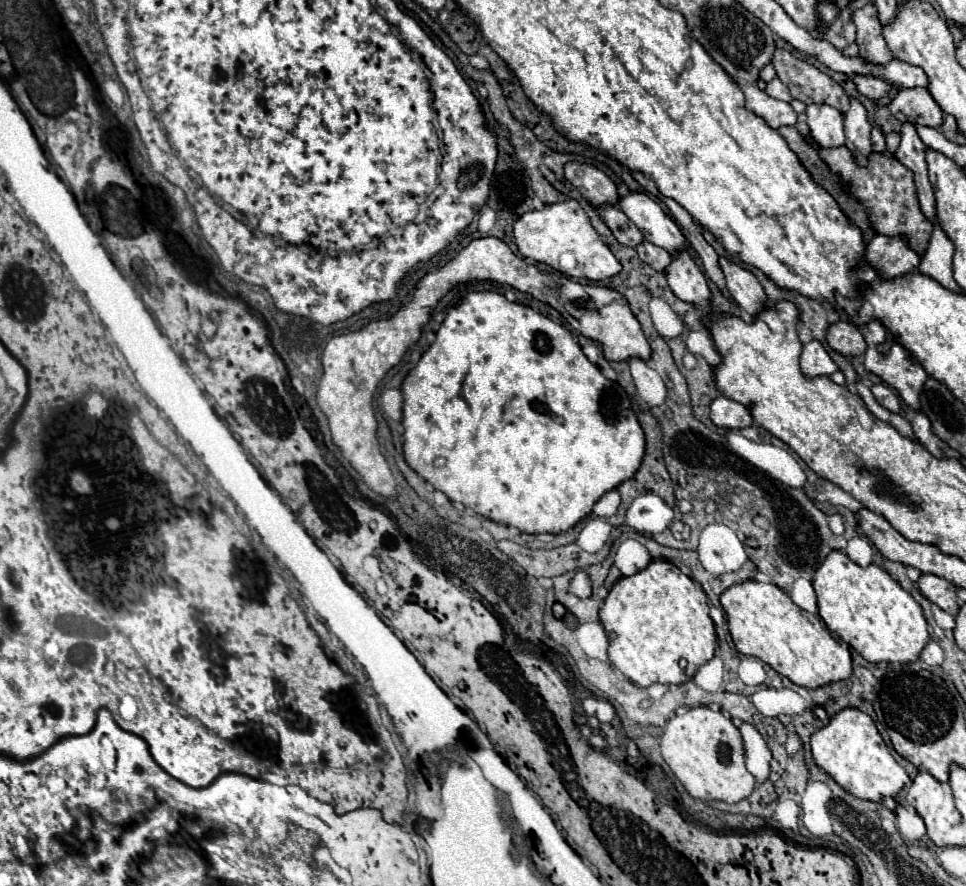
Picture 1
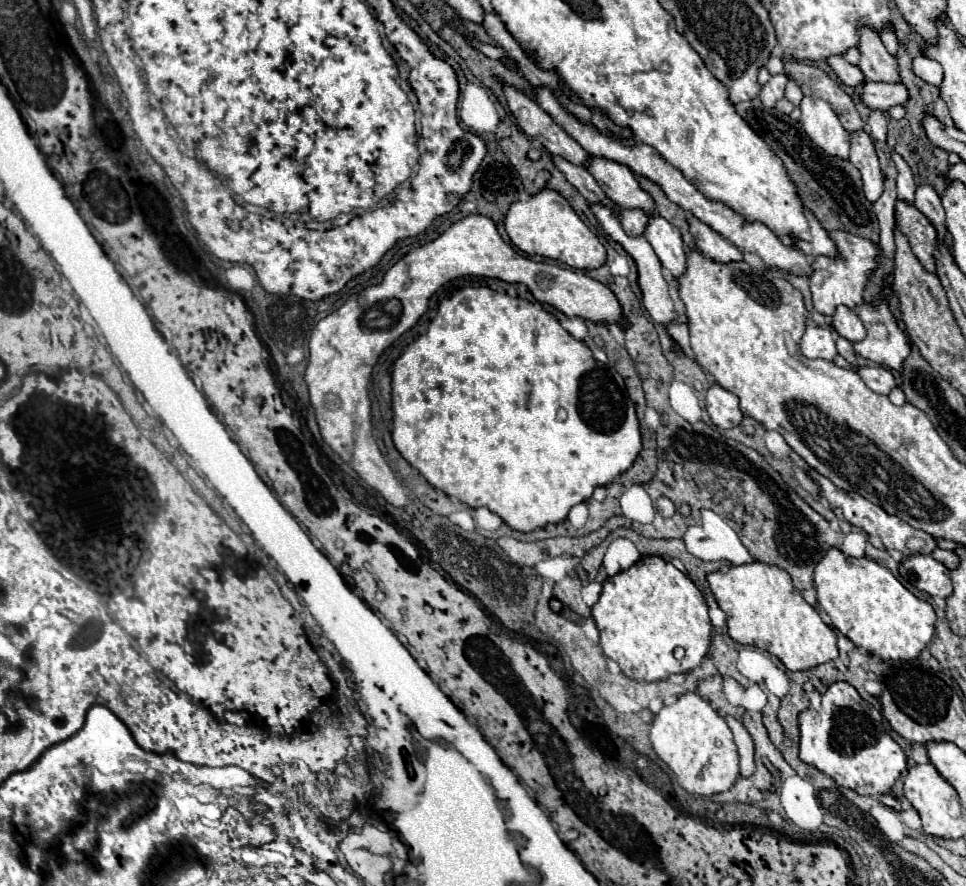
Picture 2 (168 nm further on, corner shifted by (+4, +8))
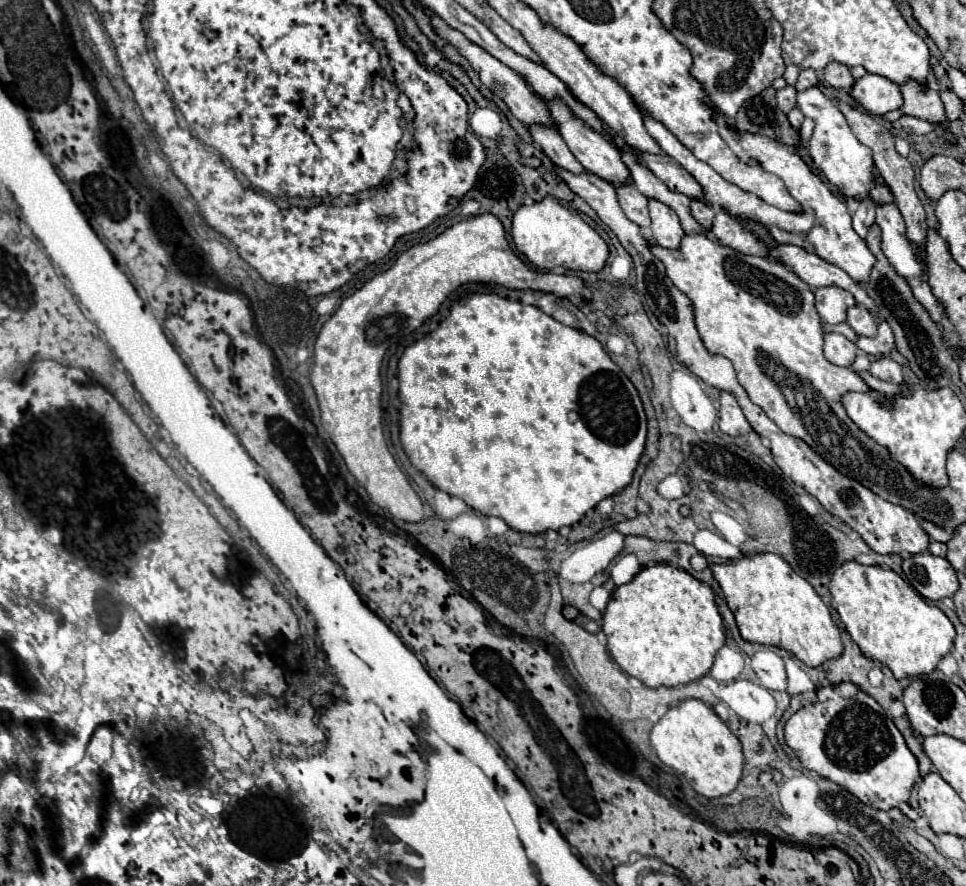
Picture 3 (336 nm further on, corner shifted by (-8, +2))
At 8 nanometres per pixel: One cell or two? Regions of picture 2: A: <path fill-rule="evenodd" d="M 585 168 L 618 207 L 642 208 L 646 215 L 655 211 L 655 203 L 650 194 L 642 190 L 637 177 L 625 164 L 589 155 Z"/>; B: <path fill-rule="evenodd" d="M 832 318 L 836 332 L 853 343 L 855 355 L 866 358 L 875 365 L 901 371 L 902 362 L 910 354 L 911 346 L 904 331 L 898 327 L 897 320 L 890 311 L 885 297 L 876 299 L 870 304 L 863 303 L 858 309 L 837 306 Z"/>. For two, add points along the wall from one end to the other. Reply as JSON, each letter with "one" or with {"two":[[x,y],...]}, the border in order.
{"A":"one","B":{"two":[[858,309],[856,312],[865,327],[866,333],[861,339],[853,343]]}}

